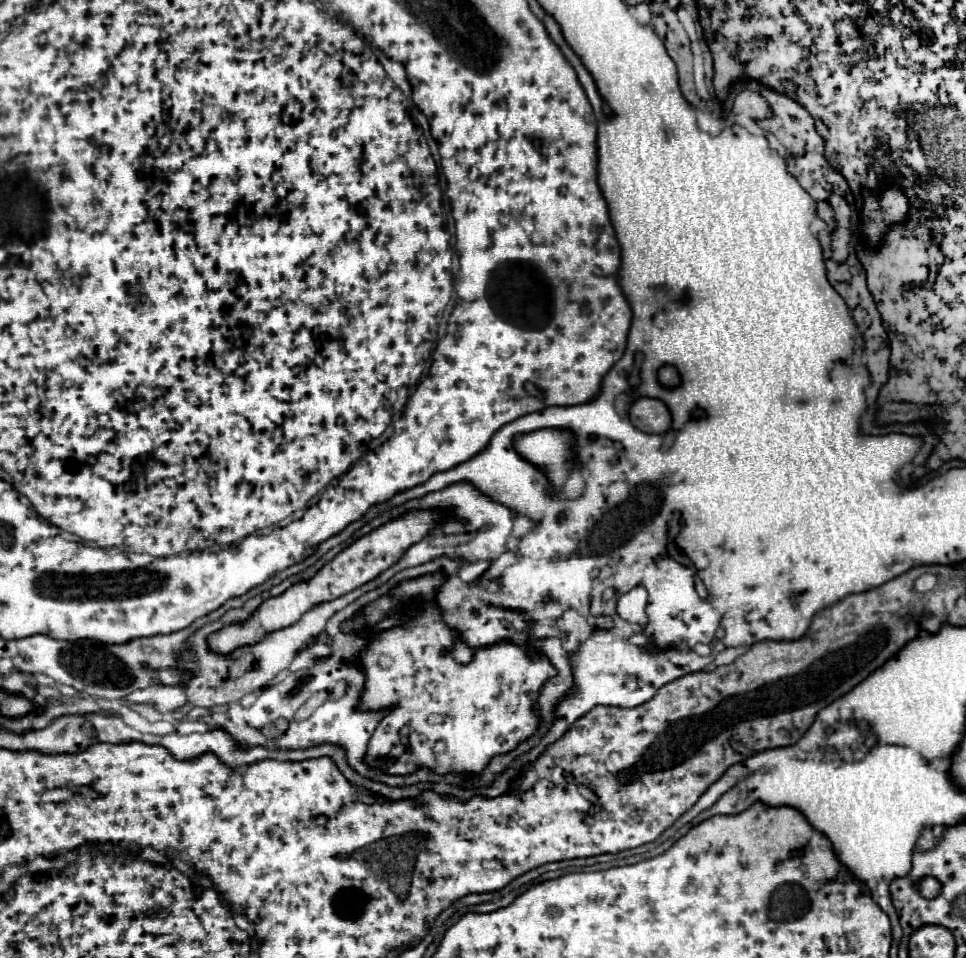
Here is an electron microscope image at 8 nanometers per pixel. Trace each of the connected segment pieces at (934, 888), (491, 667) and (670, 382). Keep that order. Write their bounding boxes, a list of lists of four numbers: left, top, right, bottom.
[[919,878,941,898],[343,574,555,774],[659,366,679,388]]

